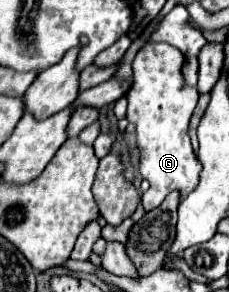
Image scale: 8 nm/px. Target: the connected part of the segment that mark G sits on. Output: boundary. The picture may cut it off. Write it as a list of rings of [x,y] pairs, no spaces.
[[[168,43],[144,45],[132,63],[134,85],[126,93],[128,99],[126,119],[136,127],[136,147],[140,151],[140,175],[150,183],[150,189],[144,191],[142,195],[144,211],[158,207],[160,201],[170,191],[180,191],[180,199],[184,199],[192,191],[192,187],[198,185],[202,165],[188,137],[188,121],[198,103],[198,89],[184,85],[180,71],[182,63],[184,63],[182,51]]]

